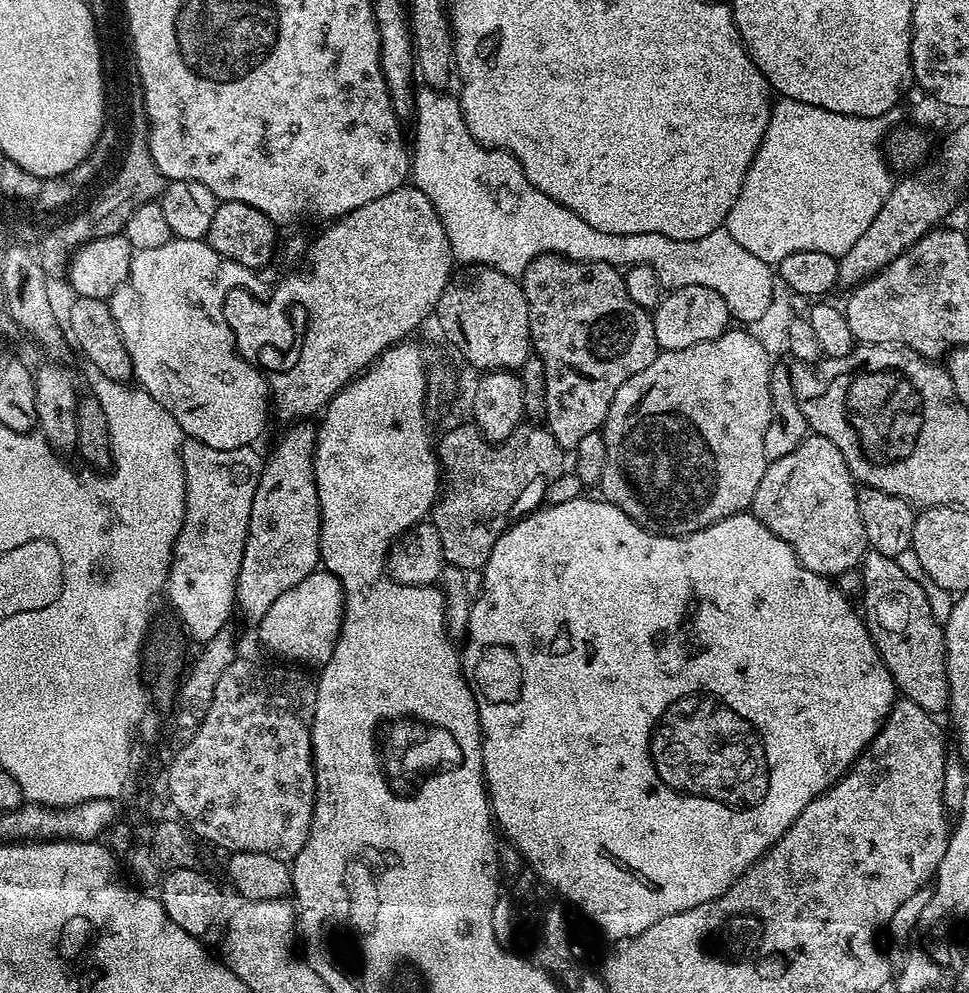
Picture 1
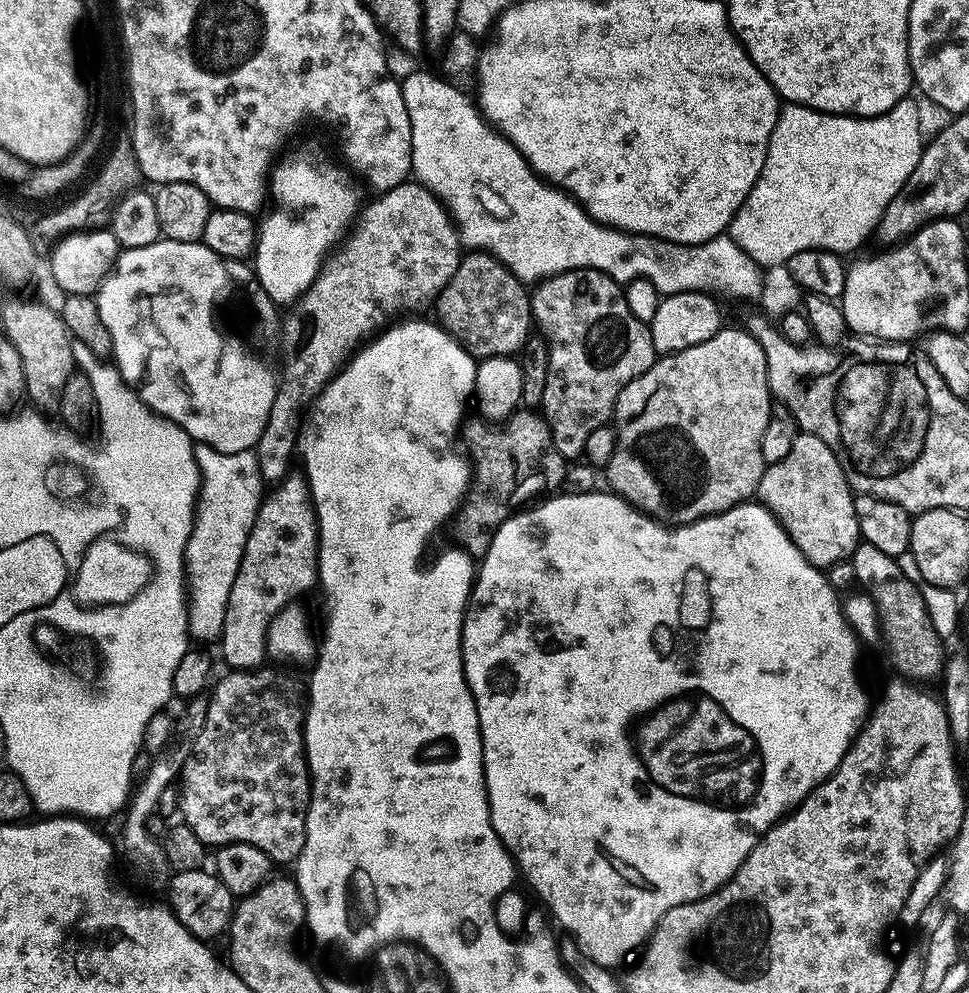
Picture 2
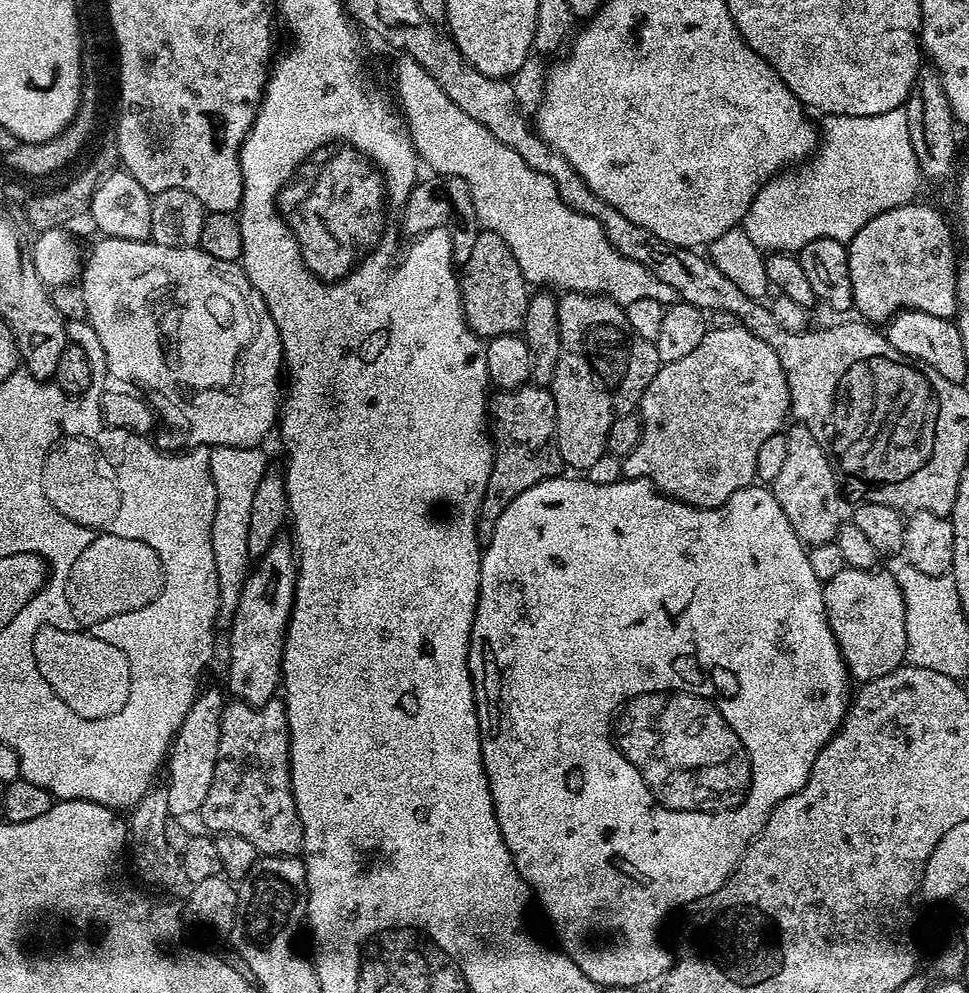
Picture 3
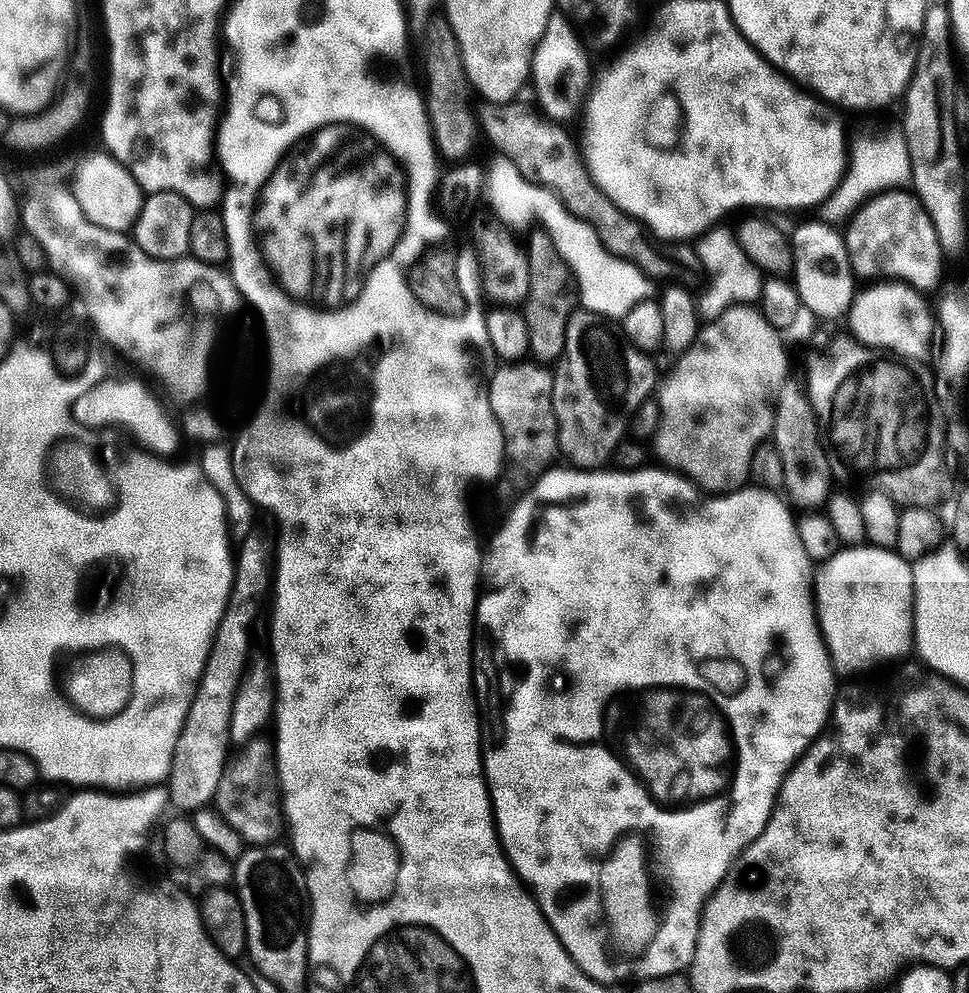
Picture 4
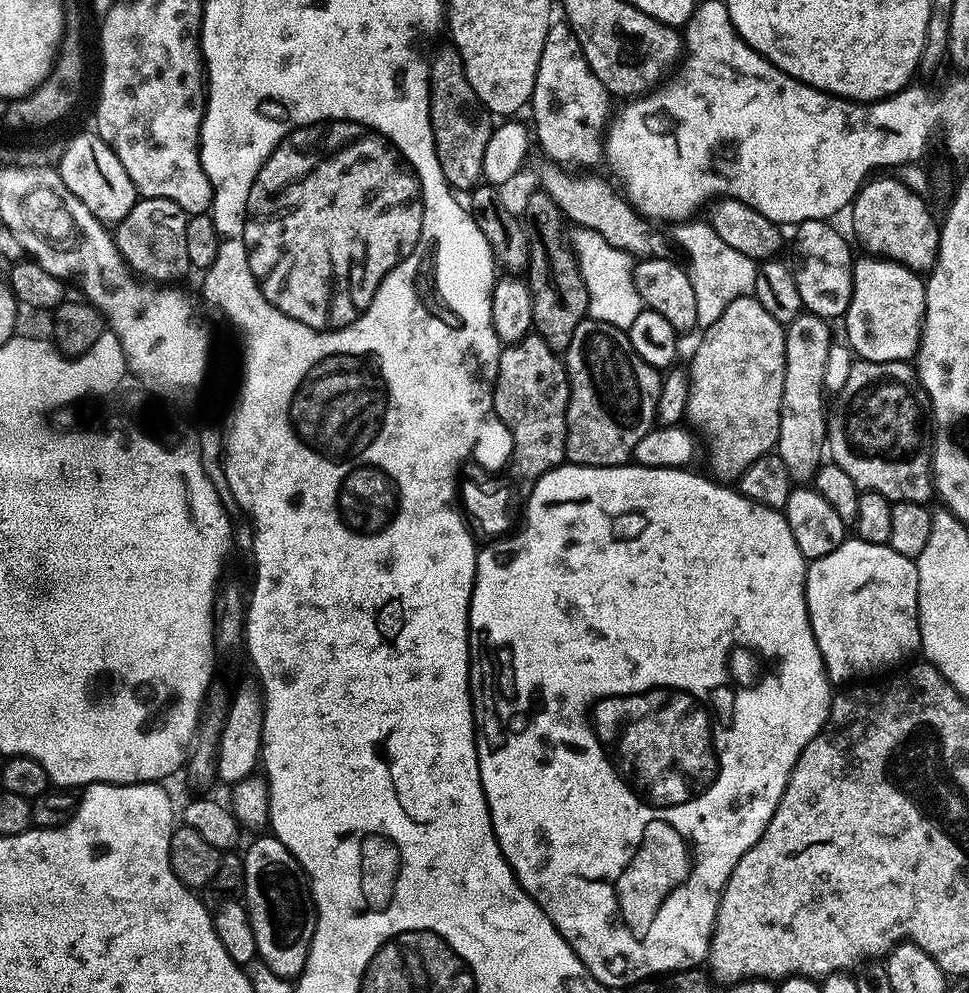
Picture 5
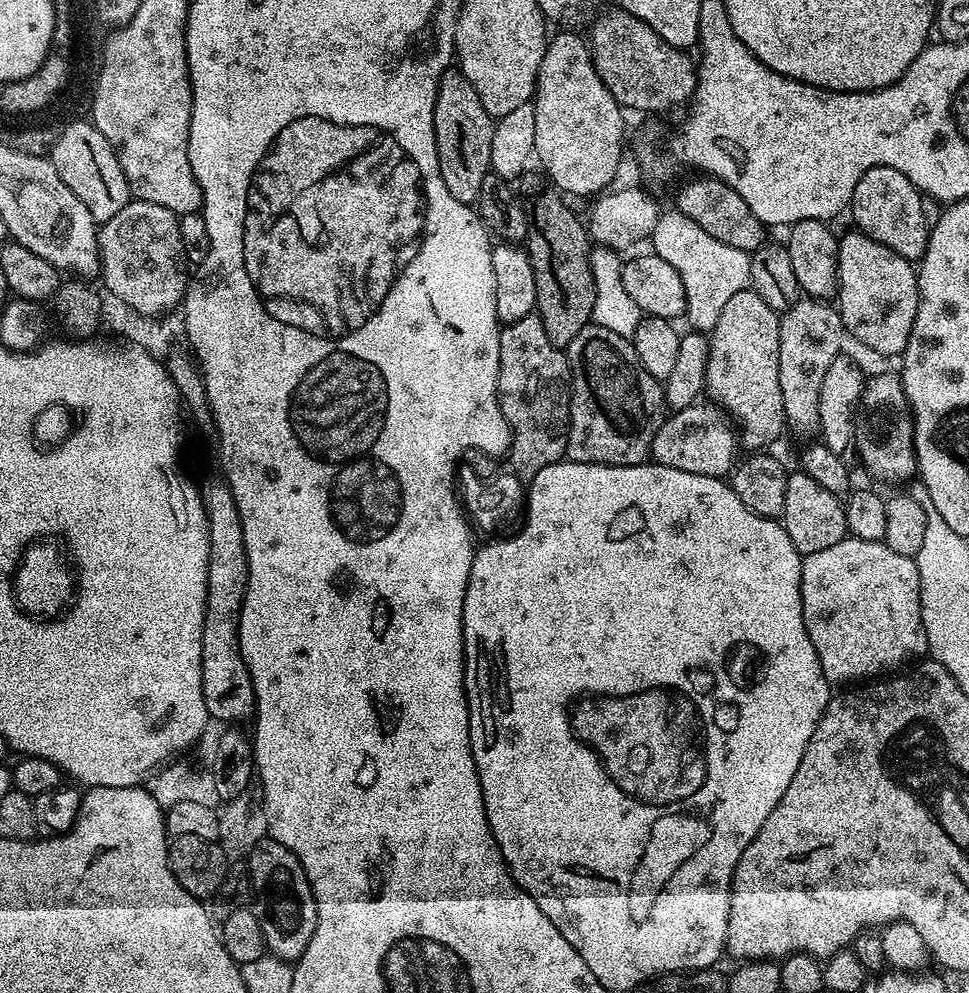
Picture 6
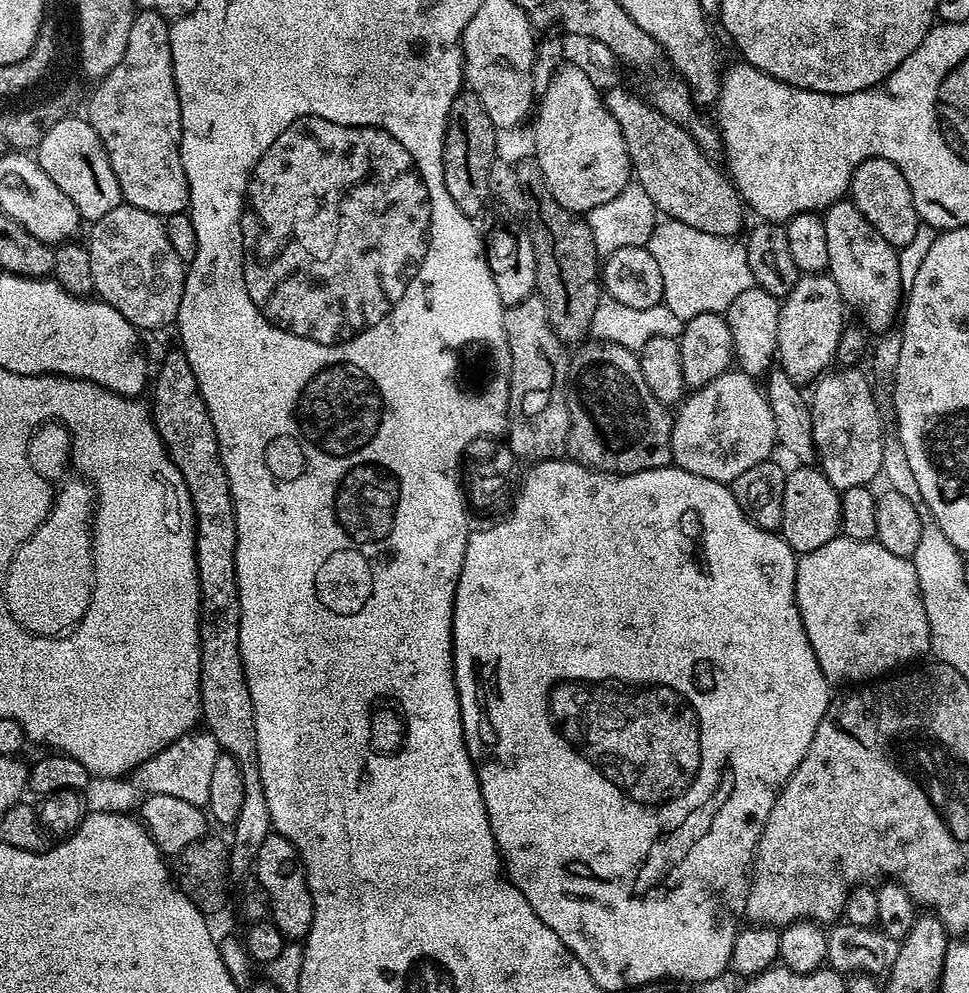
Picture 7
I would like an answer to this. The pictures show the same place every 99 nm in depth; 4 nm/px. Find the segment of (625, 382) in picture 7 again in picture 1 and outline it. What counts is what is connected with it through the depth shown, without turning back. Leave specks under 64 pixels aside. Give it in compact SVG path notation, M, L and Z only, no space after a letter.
M551 254L539 256L530 262L522 283L530 314L532 347L535 355L540 356L546 366L546 410L543 419L548 432L554 434L558 446L574 450L578 442L586 438L586 434L603 429L610 402L614 402L614 394L618 394L618 386L634 378L638 370L646 370L646 366L650 366L650 362L654 362L658 355L652 312L638 306L638 302L630 302L621 269L612 264L587 264Z

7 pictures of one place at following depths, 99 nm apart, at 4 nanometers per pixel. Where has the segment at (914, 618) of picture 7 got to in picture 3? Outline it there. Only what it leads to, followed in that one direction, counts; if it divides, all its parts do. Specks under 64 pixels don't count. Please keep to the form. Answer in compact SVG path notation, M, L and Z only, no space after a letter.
M844 567L834 578L823 581L824 609L828 615L828 625L840 647L848 675L853 681L865 684L882 678L905 663L908 654L906 638L906 606L904 591L898 586L891 571L880 572L870 568Z

